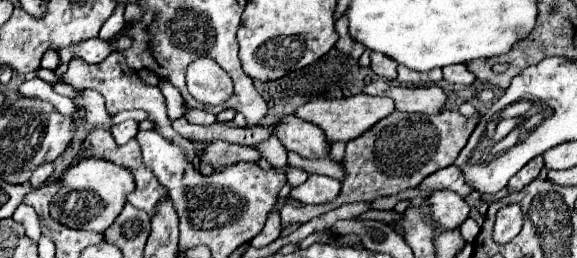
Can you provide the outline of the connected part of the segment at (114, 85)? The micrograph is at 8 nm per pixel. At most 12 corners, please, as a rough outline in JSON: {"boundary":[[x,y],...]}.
{"boundary":[[122,56],[100,64],[72,60],[64,82],[98,90],[108,114],[140,108],[156,132],[196,152],[180,138],[158,86],[144,84]]}

